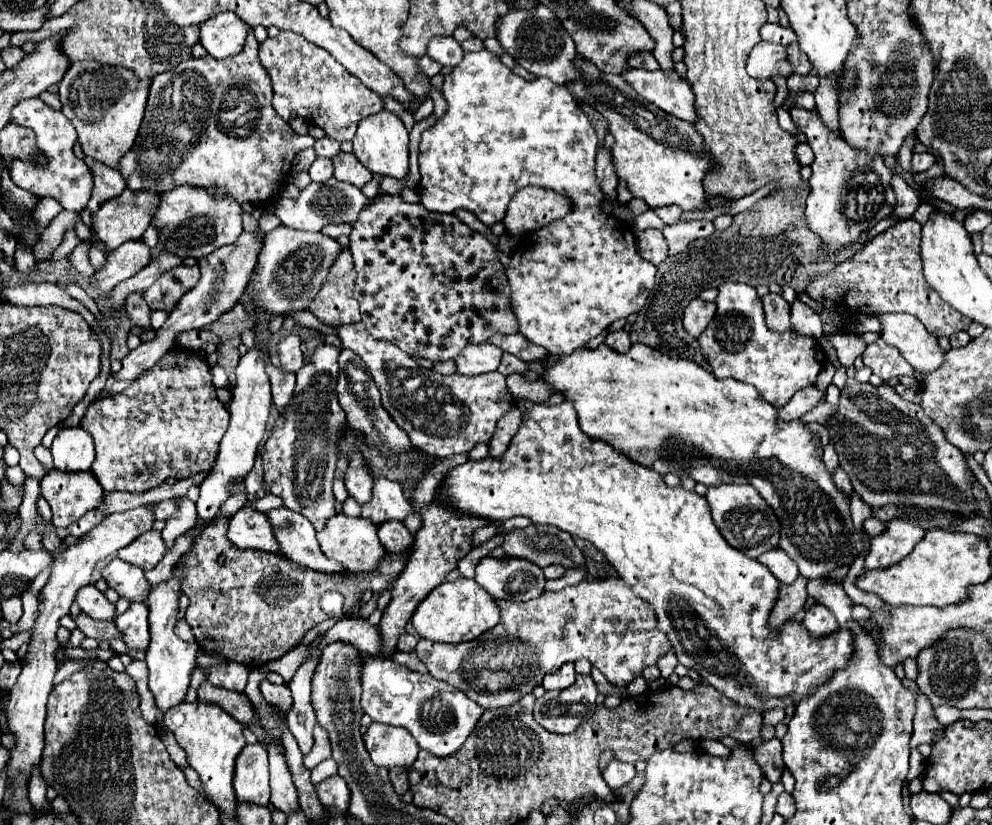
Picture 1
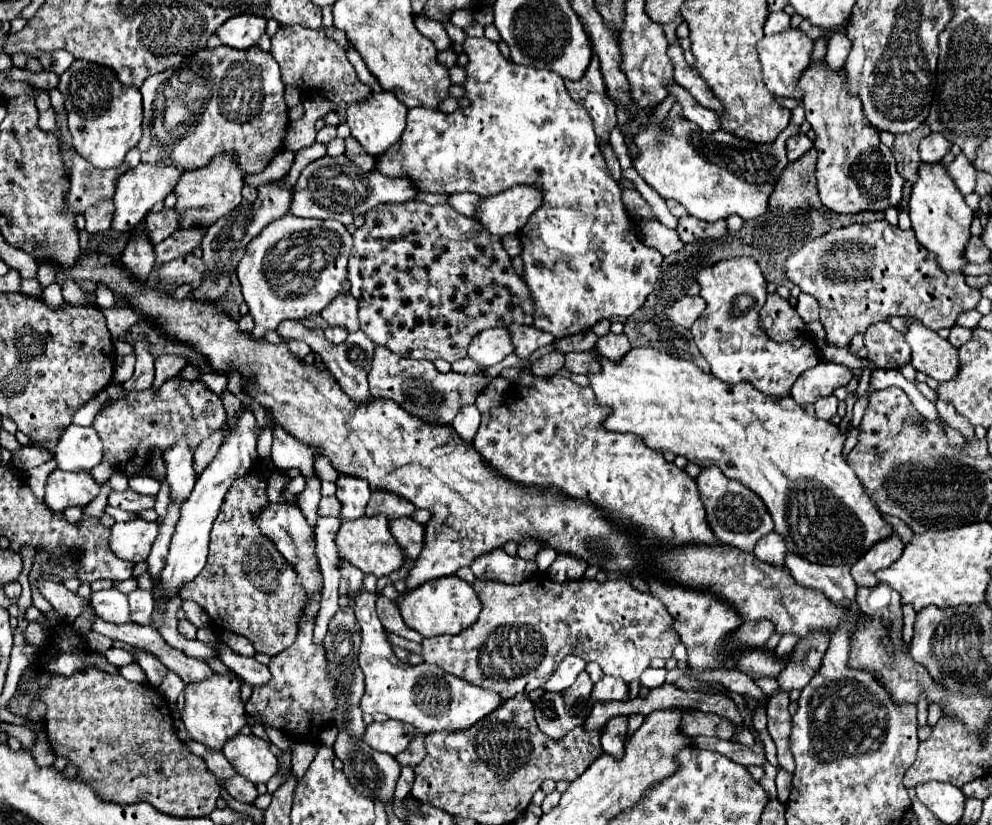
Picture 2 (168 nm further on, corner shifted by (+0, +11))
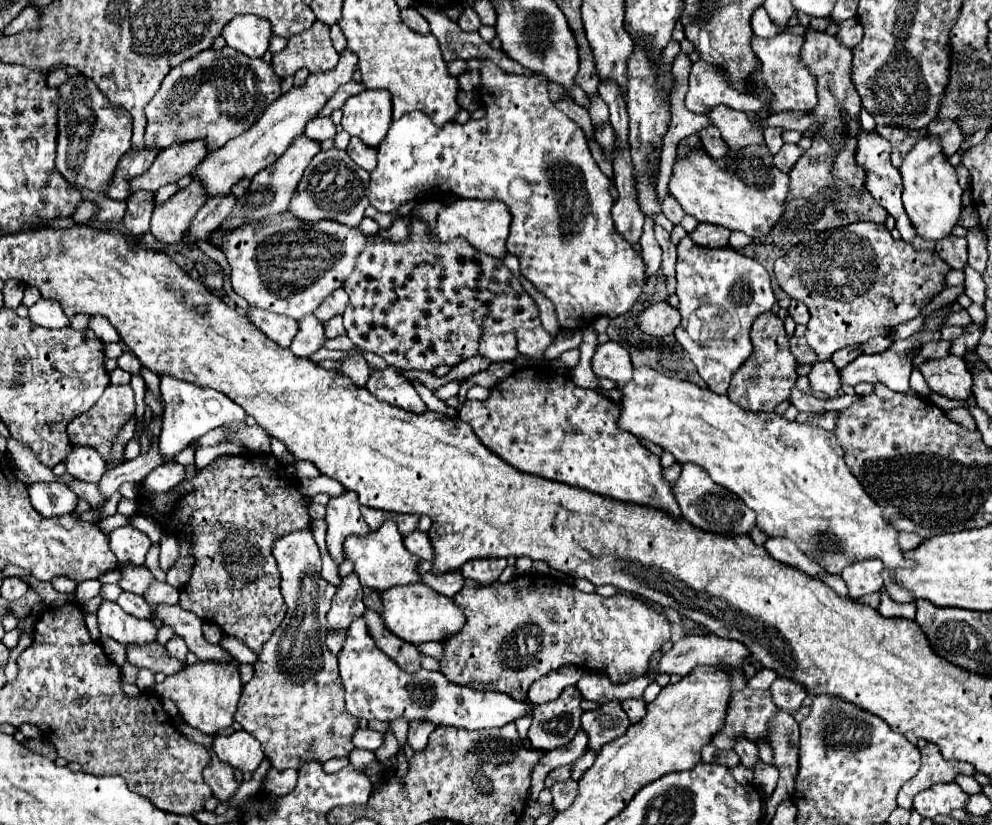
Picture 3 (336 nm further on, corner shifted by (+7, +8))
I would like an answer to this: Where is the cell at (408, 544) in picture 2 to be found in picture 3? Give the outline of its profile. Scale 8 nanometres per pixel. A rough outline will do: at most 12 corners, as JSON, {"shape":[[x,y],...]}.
{"shape":[[414,531],[404,537],[410,553],[432,559],[434,549],[428,533]]}

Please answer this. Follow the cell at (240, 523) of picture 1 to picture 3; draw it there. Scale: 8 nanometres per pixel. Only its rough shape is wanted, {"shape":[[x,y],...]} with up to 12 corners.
{"shape":[[312,531],[272,553],[288,611],[234,719],[272,767],[348,757],[336,587]]}

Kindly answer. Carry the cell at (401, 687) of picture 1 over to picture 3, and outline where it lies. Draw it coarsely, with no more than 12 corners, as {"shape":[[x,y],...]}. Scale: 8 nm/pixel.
{"shape":[[366,631],[338,653],[358,719],[424,719],[470,731],[534,711],[500,691],[402,671]]}

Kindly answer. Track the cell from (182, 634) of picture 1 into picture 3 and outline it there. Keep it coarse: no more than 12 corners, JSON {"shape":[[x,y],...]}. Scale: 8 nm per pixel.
{"shape":[[172,637],[166,651],[178,659],[186,661],[188,649],[182,637]]}

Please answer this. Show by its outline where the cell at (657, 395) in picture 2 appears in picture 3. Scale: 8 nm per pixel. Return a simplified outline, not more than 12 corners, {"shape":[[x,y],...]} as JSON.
{"shape":[[634,369],[620,429],[826,573],[910,567],[832,431]]}

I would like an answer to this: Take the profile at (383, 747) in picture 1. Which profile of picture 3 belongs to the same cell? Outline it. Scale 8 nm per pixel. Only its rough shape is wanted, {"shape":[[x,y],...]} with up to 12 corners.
{"shape":[[358,729],[352,737],[355,748],[376,751],[384,735]]}

